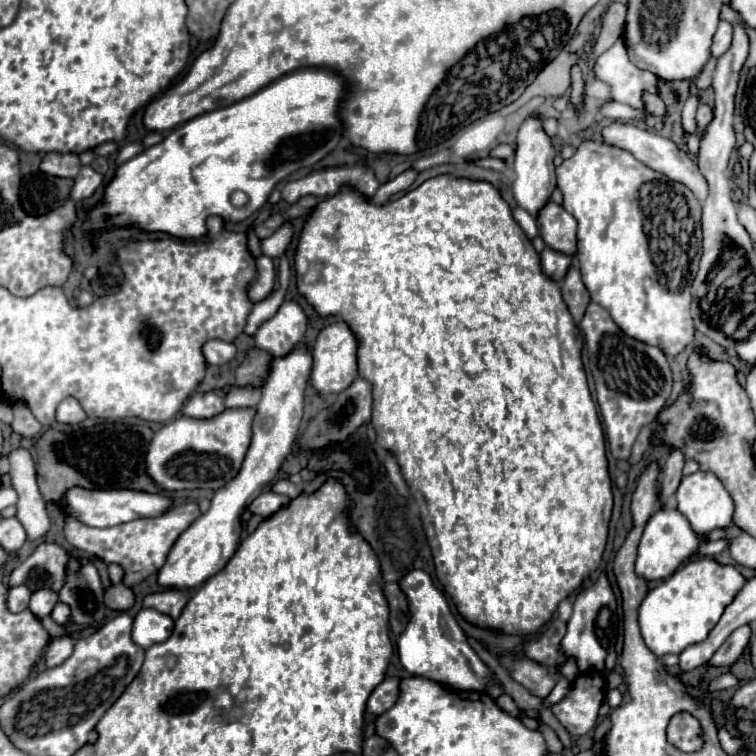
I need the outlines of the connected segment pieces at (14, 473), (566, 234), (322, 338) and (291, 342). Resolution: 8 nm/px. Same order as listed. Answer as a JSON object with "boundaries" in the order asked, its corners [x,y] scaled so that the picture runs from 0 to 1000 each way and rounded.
{"boundaries":[[[[20,594],[12,602],[15,610],[15,634],[17,647],[25,655],[22,663],[22,687],[28,689],[36,713],[46,716],[65,705],[67,689],[62,681],[62,665],[52,652],[49,636],[46,636],[46,618],[38,597]]],[[[724,266],[710,282],[710,300],[713,311],[729,329],[745,332],[750,337],[761,335],[763,292],[745,276],[745,271]]],[[[446,425],[446,427],[438,427],[430,435],[425,435],[425,440],[419,443],[419,451],[414,456],[411,507],[427,525],[435,525],[438,520],[440,522],[451,520],[472,501],[472,496],[475,496],[475,491],[472,491],[472,459],[475,459],[475,451],[456,425]]],[[[374,398],[366,414],[345,427],[337,440],[337,456],[361,467],[361,472],[380,470],[388,464],[406,435],[406,419],[393,398]]]]}

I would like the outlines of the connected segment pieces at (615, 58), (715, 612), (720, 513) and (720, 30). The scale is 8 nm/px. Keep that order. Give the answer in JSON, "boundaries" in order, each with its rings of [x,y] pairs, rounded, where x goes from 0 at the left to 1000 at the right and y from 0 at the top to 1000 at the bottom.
{"boundaries":[[[[819,49],[808,65],[790,75],[787,99],[808,115],[808,126],[816,136],[829,136],[843,144],[851,144],[848,123],[853,118],[869,123],[869,102],[832,81],[824,49]]],[[[943,739],[906,745],[885,766],[864,776],[845,803],[845,827],[853,853],[869,869],[877,869],[885,864],[898,866],[911,853],[930,848],[983,774],[985,763],[967,747],[954,747]]],[[[922,623],[922,626],[906,628],[901,634],[901,642],[898,642],[893,657],[896,657],[896,673],[911,687],[917,702],[933,708],[948,697],[964,697],[967,694],[972,668],[970,668],[964,649],[959,647],[959,642],[951,636],[951,631],[946,626]]],[[[954,28],[943,49],[943,62],[940,62],[943,75],[954,75],[964,65],[967,52],[970,52],[970,33],[964,33],[964,28]]]]}

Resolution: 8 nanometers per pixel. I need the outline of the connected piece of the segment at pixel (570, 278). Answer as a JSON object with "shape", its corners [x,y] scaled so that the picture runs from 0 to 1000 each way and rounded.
{"shape":[[[753,353],[747,369],[739,374],[742,380],[742,388],[745,388],[745,396],[761,422],[761,427],[769,425],[771,414],[774,414],[774,406],[779,403],[779,388],[771,377],[771,369],[769,369],[769,361],[763,353]]]}

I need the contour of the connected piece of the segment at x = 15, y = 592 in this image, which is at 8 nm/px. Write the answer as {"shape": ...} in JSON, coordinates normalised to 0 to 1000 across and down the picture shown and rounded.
{"shape":[[[38,774],[12,776],[12,808],[25,811],[25,808],[36,806],[36,800],[38,800],[38,790],[41,790],[41,779],[38,779]]]}

